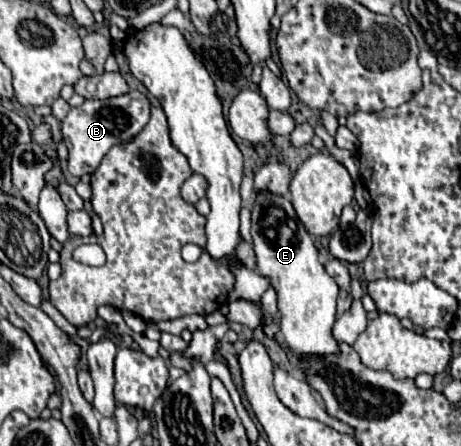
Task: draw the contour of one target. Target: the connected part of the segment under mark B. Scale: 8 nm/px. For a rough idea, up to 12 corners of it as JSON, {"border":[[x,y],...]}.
{"border":[[137,90],[85,100],[61,122],[69,172],[91,174],[149,122]]}

